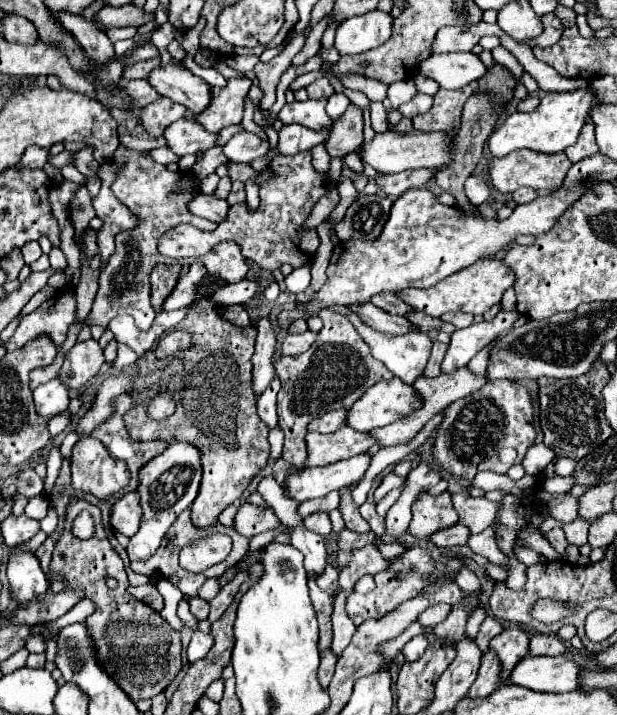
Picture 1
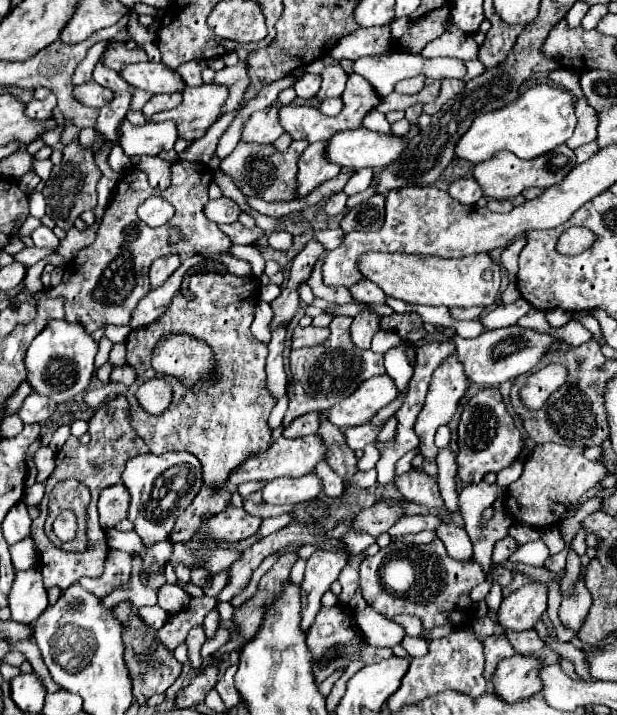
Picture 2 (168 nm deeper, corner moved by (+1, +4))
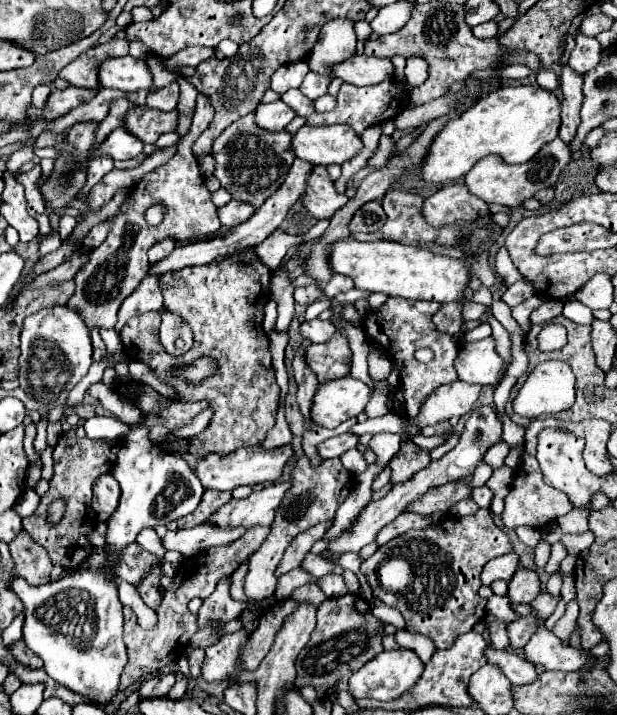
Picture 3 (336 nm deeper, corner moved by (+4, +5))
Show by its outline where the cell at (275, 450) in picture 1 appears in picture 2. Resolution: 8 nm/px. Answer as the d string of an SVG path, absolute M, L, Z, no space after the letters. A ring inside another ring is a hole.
M282 397L282 399L276 403L276 407L272 409L270 419L268 419L268 425L270 425L270 429L272 429L272 431L276 431L276 429L280 427L282 417L284 417L284 413L286 413L286 407L288 407L288 399L286 399L286 397Z

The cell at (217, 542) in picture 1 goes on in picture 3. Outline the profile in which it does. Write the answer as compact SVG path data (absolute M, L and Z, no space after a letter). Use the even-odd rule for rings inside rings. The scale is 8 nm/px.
M207 490L207 492L203 494L203 502L199 504L194 512L183 516L183 518L179 518L177 522L169 522L166 527L169 528L169 530L175 531L179 530L179 528L192 528L193 526L197 526L197 524L205 522L213 512L219 509L219 506L227 504L229 500L231 500L231 494L229 494L229 492Z

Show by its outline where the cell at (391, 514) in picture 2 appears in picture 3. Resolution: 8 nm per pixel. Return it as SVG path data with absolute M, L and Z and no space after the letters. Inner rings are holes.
M471 480L465 482L451 482L447 486L439 486L435 490L429 490L419 502L413 502L407 510L417 514L447 514L447 510L459 502L471 496Z

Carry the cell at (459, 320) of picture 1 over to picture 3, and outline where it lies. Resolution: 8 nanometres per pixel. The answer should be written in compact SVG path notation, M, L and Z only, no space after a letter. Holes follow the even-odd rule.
M467 302L463 308L463 318L465 320L481 320L485 314L487 306L485 304L477 304L477 302Z

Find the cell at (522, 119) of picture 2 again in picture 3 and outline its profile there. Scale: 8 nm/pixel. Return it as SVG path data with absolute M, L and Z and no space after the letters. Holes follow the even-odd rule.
M501 86L479 98L461 116L449 120L433 138L419 178L427 184L449 184L465 176L481 158L495 154L505 164L525 164L539 148L559 134L559 100L555 94L533 86Z

